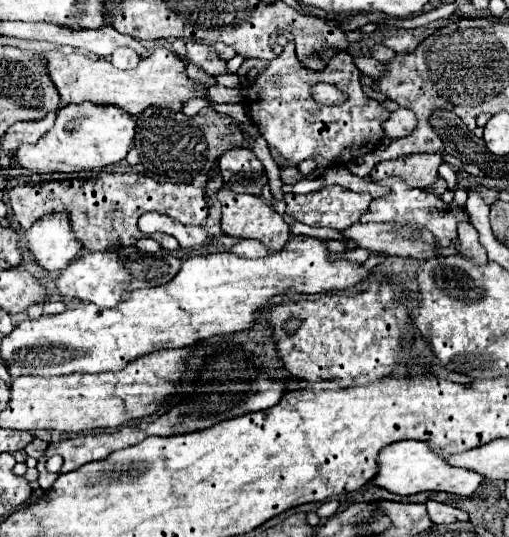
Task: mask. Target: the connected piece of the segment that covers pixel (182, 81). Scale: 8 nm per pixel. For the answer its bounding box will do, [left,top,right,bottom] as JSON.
[48,49,208,115]

